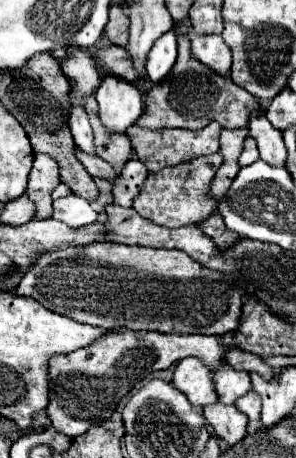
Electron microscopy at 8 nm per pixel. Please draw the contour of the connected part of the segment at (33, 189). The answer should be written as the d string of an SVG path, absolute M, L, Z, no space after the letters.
M36 154L34 166L30 172L30 182L26 188L26 196L34 202L36 212L34 218L46 220L52 216L52 190L60 184L58 180L58 166L48 154Z

